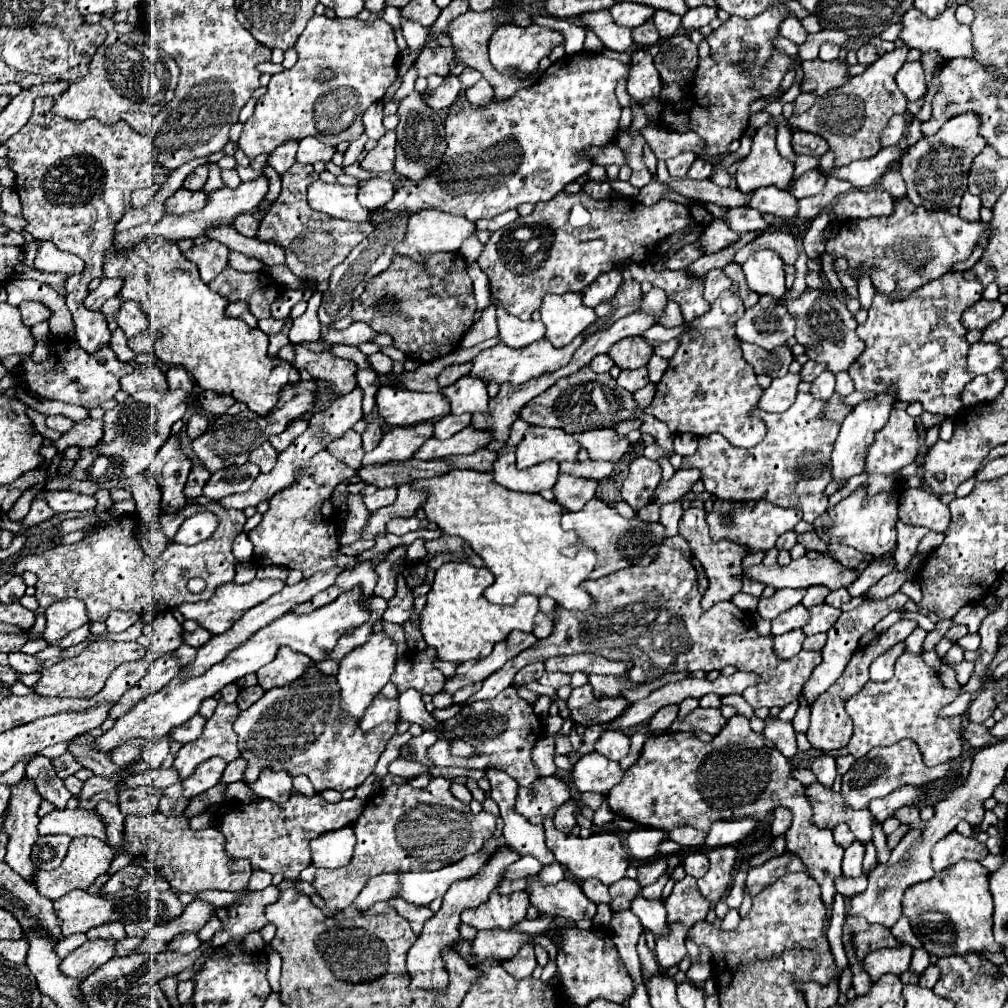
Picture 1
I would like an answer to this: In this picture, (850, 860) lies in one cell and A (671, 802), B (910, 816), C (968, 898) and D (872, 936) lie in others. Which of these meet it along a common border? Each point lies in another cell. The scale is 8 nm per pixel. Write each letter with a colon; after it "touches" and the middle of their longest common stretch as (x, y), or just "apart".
A: touches (841, 861)
B: apart
C: apart
D: apart

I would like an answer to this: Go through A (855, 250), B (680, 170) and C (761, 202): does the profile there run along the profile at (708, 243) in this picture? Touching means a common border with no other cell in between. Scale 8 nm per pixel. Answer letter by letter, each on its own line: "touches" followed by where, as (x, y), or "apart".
A: apart
B: apart
C: apart

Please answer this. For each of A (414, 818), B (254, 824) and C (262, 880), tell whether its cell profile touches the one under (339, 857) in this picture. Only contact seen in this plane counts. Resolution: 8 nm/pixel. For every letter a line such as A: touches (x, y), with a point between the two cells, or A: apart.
A: touches (350, 858)
B: touches (321, 835)
C: apart

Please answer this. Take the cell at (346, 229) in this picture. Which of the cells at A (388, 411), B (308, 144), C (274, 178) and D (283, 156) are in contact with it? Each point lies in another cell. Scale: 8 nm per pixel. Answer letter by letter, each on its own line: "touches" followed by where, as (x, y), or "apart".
A: apart
B: touches (303, 163)
C: touches (277, 197)
D: touches (288, 168)

